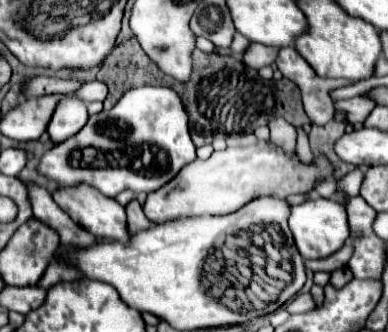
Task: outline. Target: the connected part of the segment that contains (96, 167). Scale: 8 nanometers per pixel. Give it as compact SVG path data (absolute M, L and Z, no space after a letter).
M141 85L129 89L111 111L91 115L87 125L77 135L45 151L37 165L37 173L53 181L61 189L85 183L99 189L107 197L117 197L125 189L131 189L135 193L157 191L159 187L169 183L181 171L181 167L185 167L193 159L195 145L189 135L189 117L185 113L185 107L181 105L181 97L177 97L177 93L169 87Z

